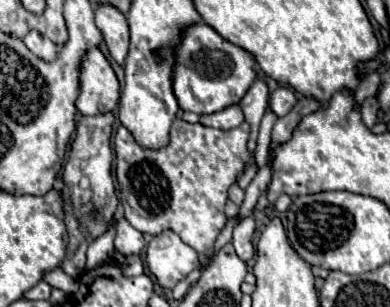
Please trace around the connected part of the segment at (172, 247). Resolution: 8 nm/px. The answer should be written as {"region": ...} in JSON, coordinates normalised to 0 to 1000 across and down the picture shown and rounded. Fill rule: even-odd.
{"region":[[[410,756],[374,801],[374,860],[415,938],[441,945],[503,866],[508,827],[446,756]]]}

